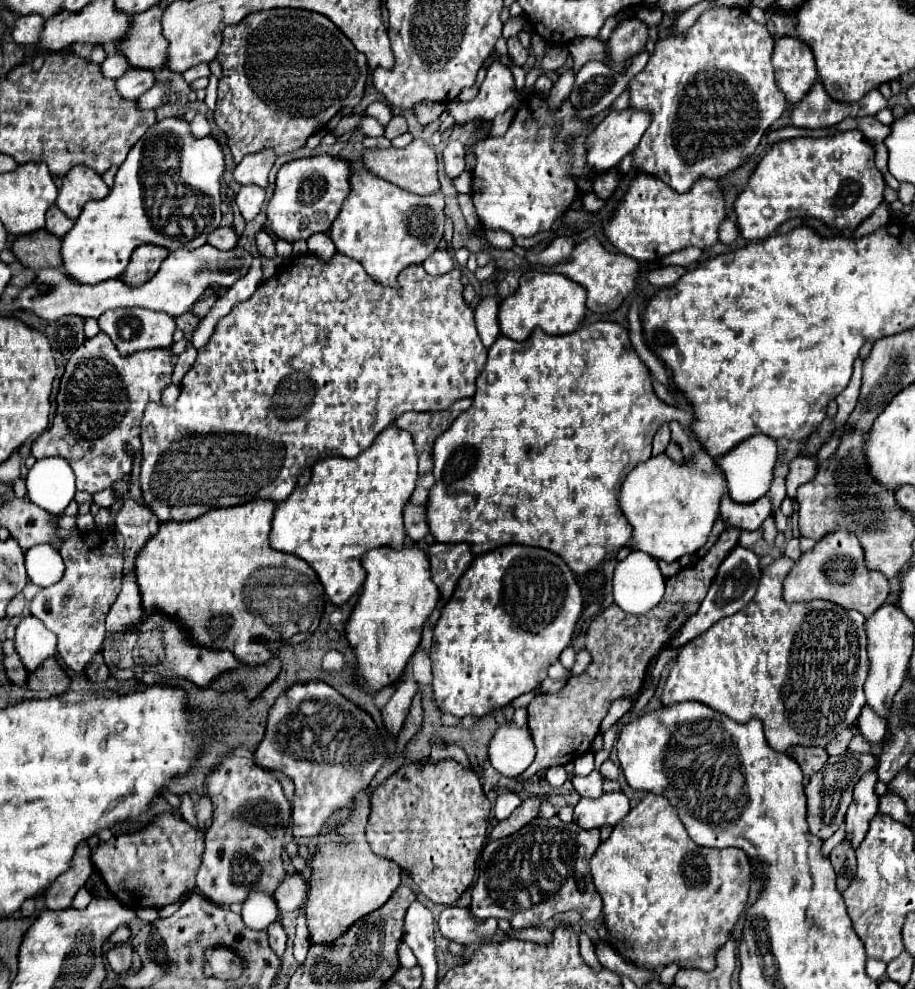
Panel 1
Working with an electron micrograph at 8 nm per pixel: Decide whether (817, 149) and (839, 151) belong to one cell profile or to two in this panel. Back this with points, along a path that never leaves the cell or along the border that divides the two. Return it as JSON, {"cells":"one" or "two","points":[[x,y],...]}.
{"cells":"one","points":[[822,148],[833,146]]}

